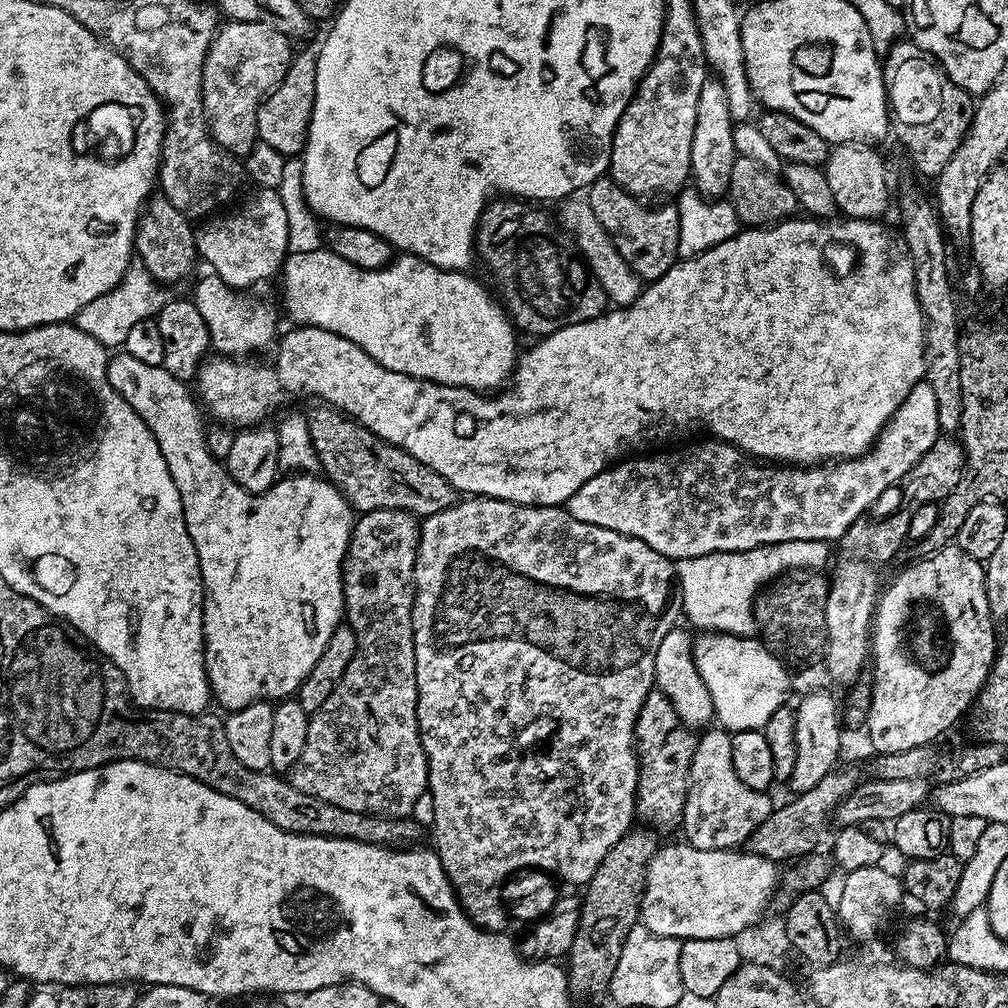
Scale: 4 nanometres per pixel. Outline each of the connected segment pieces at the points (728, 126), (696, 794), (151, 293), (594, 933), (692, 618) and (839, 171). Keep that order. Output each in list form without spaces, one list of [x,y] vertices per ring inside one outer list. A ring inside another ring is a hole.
[[[706,78],[698,96],[697,117],[694,120],[693,141],[691,142],[691,170],[689,172],[693,189],[705,199],[721,199],[728,192],[731,167],[736,161],[732,120],[725,90],[718,79]]]
[[[719,726],[709,727],[699,733],[694,758],[690,762],[688,793],[686,794],[682,825],[683,839],[698,850],[739,849],[741,846],[747,845],[750,834],[754,834],[754,830],[758,830],[758,826],[762,826],[762,822],[766,822],[766,818],[772,813],[774,801],[770,797],[768,792],[750,790],[750,786],[745,786],[738,779],[738,773],[734,770],[731,735]]]
[[[130,266],[110,291],[78,310],[74,323],[78,330],[90,334],[90,338],[102,342],[105,348],[119,349],[126,342],[126,334],[130,334],[130,329],[136,323],[153,319],[162,310],[162,306],[168,303],[169,293],[164,292],[167,291],[142,266]]]
[[[633,827],[610,846],[610,854],[602,858],[602,866],[588,879],[580,900],[578,930],[566,957],[568,990],[573,997],[596,996],[610,986],[618,958],[622,958],[622,946],[630,930],[638,927],[644,875],[658,847],[655,835],[651,827]]]
[[[755,548],[745,552],[711,552],[698,558],[686,558],[675,561],[676,583],[678,585],[678,600],[682,612],[688,615],[688,620],[694,627],[704,632],[725,632],[731,636],[752,636],[757,631],[754,605],[758,593],[769,582],[777,579],[776,571],[780,568],[780,560],[772,556],[773,549]]]
[[[838,144],[822,165],[837,209],[845,217],[876,222],[888,208],[888,176],[884,173],[884,160],[876,150],[867,144]]]

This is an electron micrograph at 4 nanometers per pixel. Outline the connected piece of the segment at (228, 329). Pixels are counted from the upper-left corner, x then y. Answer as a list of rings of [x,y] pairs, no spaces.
[[[216,273],[206,274],[195,286],[192,299],[206,321],[211,347],[219,355],[244,358],[253,355],[252,352],[266,347],[269,343],[270,346],[277,335],[275,308],[268,302],[242,298],[241,293],[229,287]]]

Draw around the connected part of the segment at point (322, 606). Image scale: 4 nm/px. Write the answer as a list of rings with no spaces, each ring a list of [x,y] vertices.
[[[120,350],[109,355],[106,378],[110,386],[114,386],[118,395],[136,411],[138,418],[146,422],[150,434],[154,434],[162,450],[162,458],[166,458],[170,478],[174,478],[174,486],[178,486],[178,494],[182,498],[186,530],[190,534],[190,542],[194,542],[196,547],[200,563],[200,581],[204,584],[204,665],[208,675],[208,690],[211,699],[215,703],[217,700],[224,710],[237,712],[251,704],[279,702],[291,697],[300,689],[300,684],[306,678],[306,674],[314,670],[314,662],[322,658],[322,650],[326,650],[326,642],[330,642],[330,634],[334,634],[334,630],[341,624],[344,616],[344,555],[348,552],[348,543],[352,537],[354,523],[352,505],[332,485],[331,480],[320,474],[288,474],[277,479],[276,485],[265,492],[247,492],[242,486],[238,486],[238,482],[234,482],[228,469],[221,461],[212,457],[206,446],[205,417],[202,415],[202,408],[197,397],[193,395],[185,381],[174,378],[174,374],[170,374],[163,366],[146,366],[146,362],[141,362],[138,358],[130,358],[128,352]]]

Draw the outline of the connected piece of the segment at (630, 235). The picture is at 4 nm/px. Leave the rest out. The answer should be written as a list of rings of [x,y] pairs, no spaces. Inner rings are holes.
[[[607,175],[599,176],[586,189],[586,199],[594,218],[602,222],[602,230],[610,234],[618,254],[627,262],[630,270],[640,277],[641,281],[651,282],[662,278],[666,270],[676,263],[680,256],[678,250],[678,230],[680,215],[676,204],[664,202],[661,208],[647,208],[643,199],[630,195],[624,188],[616,185]]]

